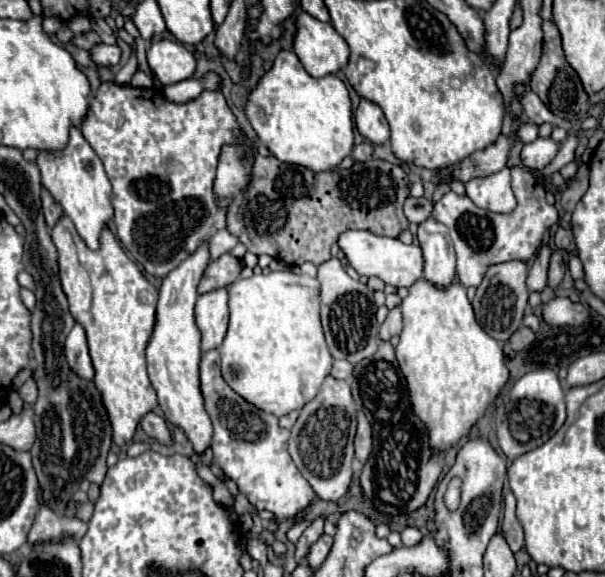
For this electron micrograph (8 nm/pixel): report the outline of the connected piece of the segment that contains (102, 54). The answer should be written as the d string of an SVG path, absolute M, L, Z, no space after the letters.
M100 43L100 45L96 45L92 49L92 59L94 59L96 65L116 67L118 61L120 61L120 55L122 55L122 51L120 51L118 45L104 45L104 43Z

